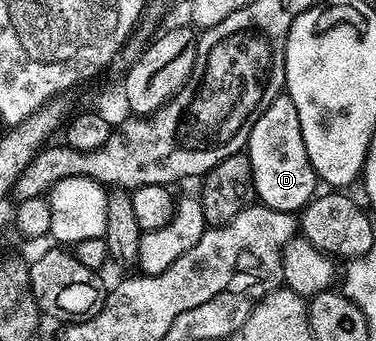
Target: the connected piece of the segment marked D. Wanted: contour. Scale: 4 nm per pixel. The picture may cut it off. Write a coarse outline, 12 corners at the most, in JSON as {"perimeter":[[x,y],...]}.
{"perimeter":[[276,97],[246,152],[259,204],[295,214],[318,178],[298,107]]}

